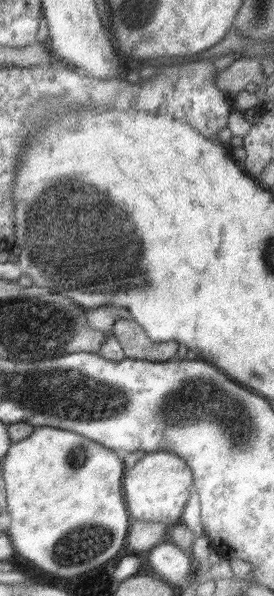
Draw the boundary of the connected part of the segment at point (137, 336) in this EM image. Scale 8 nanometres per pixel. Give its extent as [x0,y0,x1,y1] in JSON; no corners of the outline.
[114,319,179,362]

